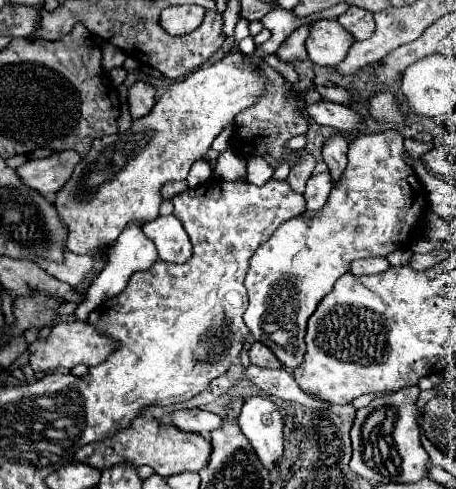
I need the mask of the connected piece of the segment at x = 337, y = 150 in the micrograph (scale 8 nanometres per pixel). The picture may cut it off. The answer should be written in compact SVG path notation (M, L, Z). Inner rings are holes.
M342 136L328 138L326 146L322 148L322 158L328 164L332 184L336 184L342 178L344 170L346 170L346 150L348 150L348 142Z

